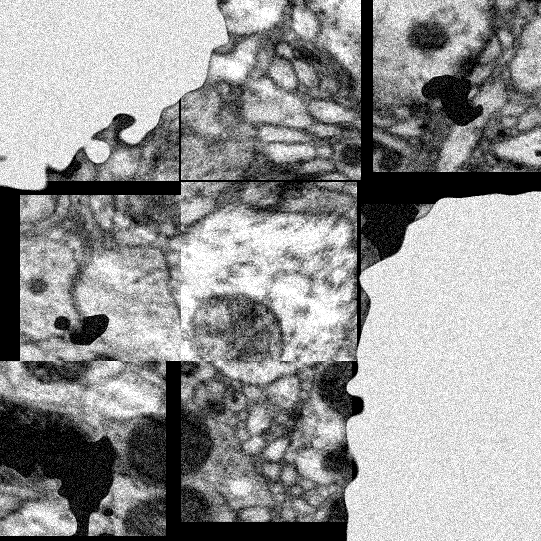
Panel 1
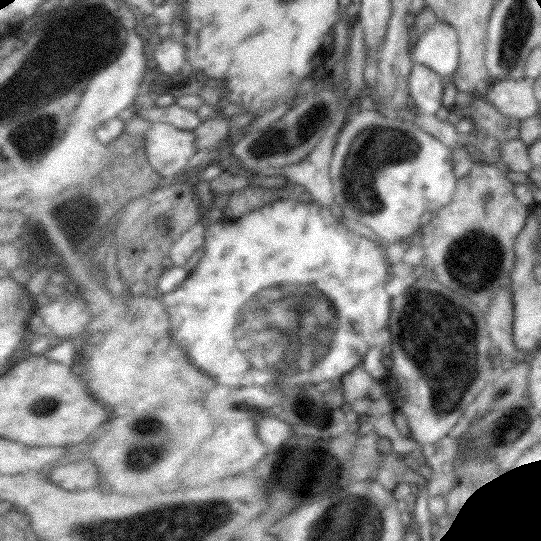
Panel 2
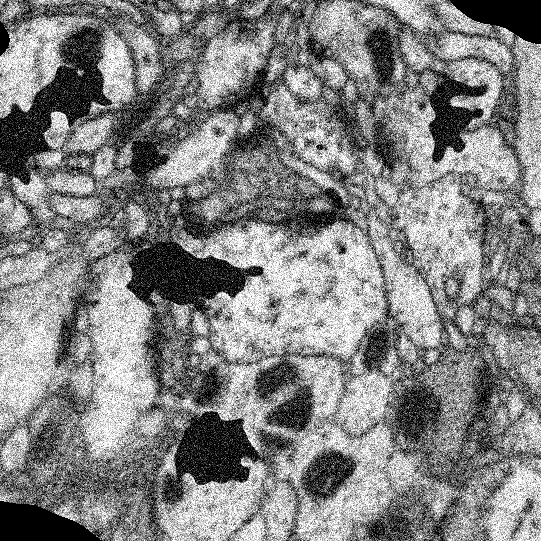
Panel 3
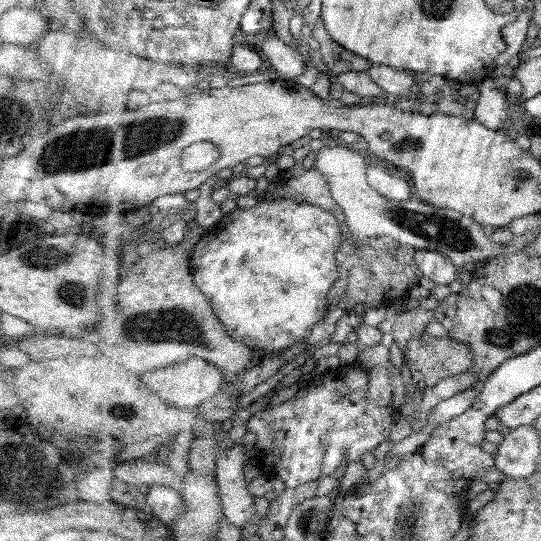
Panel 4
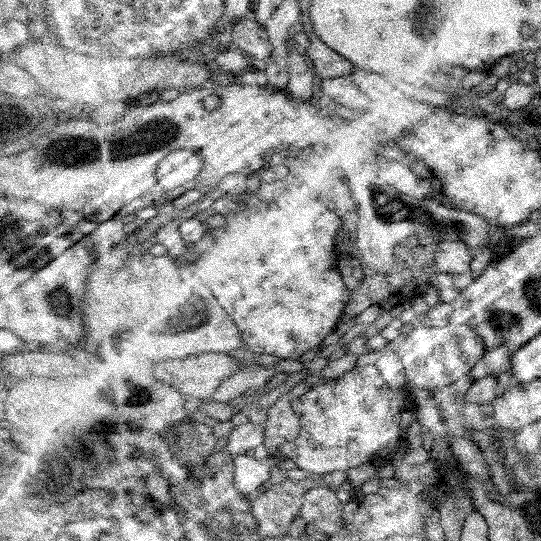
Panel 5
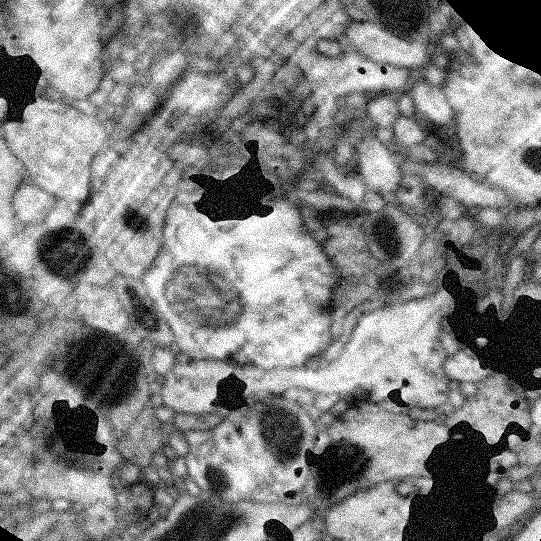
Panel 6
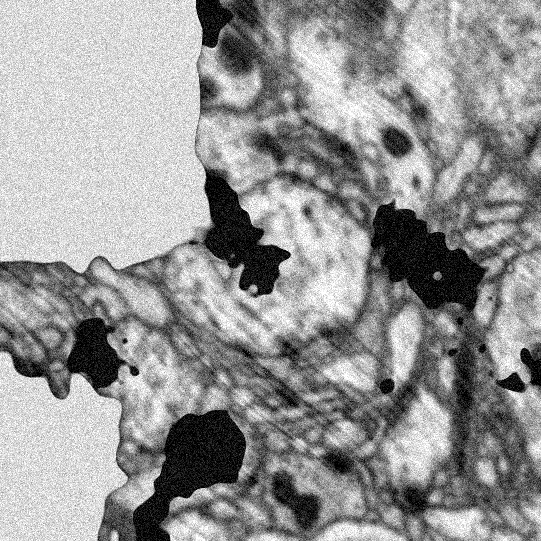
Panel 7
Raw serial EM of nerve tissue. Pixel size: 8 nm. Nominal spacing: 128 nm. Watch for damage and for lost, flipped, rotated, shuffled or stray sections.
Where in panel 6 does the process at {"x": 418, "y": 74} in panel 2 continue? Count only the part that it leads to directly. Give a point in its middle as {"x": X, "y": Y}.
{"x": 473, "y": 366}

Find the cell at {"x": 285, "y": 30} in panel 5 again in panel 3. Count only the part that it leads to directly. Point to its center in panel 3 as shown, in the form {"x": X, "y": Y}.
{"x": 78, "y": 182}

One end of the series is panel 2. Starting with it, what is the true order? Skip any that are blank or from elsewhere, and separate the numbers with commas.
2, 1, 6, 3, 7, 5, 4

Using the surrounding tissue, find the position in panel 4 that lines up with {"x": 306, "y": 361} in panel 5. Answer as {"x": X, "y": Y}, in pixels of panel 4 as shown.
{"x": 297, "y": 359}

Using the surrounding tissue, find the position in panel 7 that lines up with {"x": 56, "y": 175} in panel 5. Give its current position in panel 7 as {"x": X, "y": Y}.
{"x": 324, "y": 63}

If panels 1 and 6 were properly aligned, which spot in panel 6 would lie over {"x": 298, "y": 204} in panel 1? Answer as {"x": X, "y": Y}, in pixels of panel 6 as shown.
{"x": 319, "y": 233}

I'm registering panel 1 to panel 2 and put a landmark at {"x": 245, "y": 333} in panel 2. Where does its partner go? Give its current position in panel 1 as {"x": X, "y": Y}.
{"x": 203, "y": 316}

